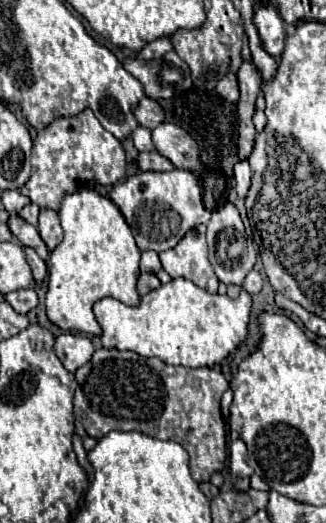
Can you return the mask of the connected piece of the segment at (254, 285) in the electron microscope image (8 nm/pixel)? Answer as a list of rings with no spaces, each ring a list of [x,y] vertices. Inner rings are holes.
[[[252,270],[252,272],[244,278],[242,288],[244,288],[246,292],[250,292],[250,294],[258,294],[258,292],[262,290],[262,276],[260,276],[256,270]]]

